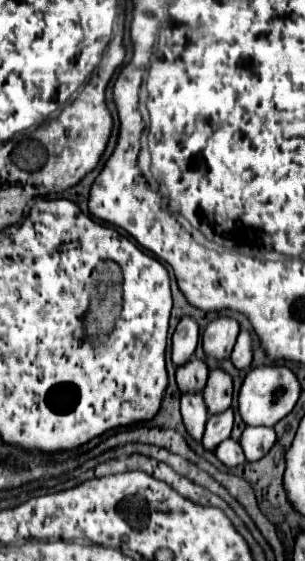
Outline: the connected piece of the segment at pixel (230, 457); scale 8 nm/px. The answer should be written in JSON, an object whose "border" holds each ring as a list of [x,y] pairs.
{"border":[[[232,438],[224,440],[218,448],[216,448],[216,456],[218,460],[228,466],[228,468],[234,468],[234,466],[240,466],[246,462],[244,458],[244,452],[242,452],[242,446],[238,442],[234,442]]]}

